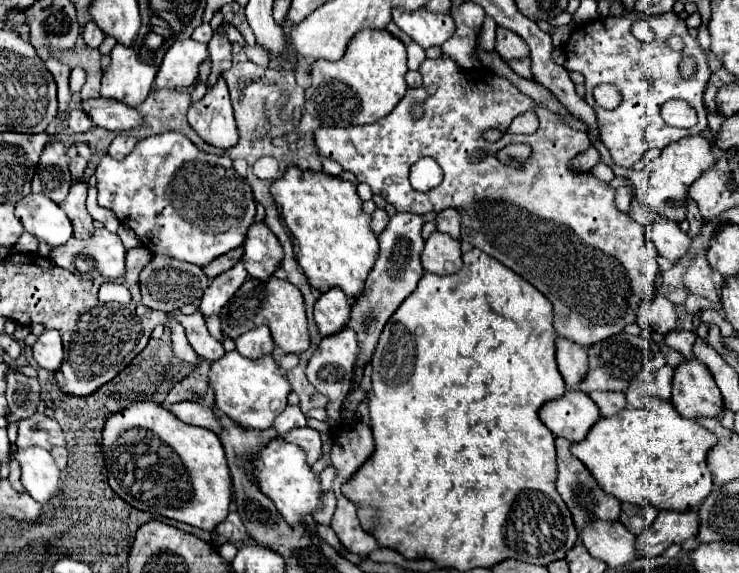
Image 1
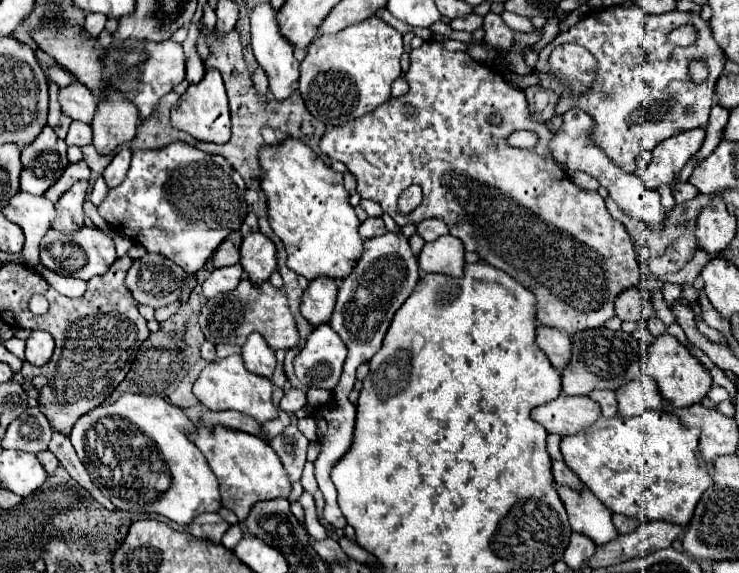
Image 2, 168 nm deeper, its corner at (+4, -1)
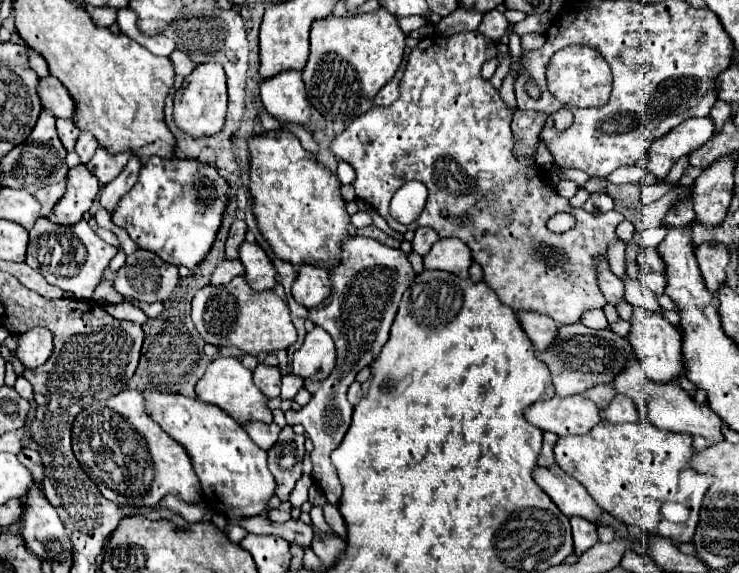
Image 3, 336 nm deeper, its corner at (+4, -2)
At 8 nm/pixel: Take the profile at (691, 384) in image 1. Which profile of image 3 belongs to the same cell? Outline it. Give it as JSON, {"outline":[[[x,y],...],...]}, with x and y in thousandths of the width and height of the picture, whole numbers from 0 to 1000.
{"outline":[[[858,538],[855,572],[850,583],[850,597],[855,600],[857,616],[866,635],[871,635],[871,649],[880,663],[896,670],[896,667],[912,667],[917,653],[926,653],[923,642],[923,586],[915,569],[909,569],[904,558],[899,558],[893,548],[877,545],[874,538]]]}

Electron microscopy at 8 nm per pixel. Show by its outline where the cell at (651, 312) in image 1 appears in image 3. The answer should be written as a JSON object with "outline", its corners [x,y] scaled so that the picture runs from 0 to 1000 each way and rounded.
{"outline":[[[817,447],[806,450],[806,482],[809,482],[809,499],[812,499],[820,527],[825,527],[825,531],[834,534],[839,524],[844,524],[844,496],[825,471],[823,454],[817,454]]]}

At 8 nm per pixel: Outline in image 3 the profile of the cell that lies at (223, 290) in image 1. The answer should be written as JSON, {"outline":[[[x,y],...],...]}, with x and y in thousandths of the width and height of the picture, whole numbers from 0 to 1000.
{"outline":[[[300,454],[300,457],[290,468],[284,492],[287,492],[290,499],[309,496],[317,482],[325,482],[325,478],[330,482],[330,464],[327,464],[325,454]]]}

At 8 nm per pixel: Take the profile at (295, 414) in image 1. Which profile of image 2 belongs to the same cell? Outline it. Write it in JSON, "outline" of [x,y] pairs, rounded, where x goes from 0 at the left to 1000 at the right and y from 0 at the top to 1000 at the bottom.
{"outline":[[[390,679],[387,689],[379,700],[379,714],[387,721],[401,721],[403,714],[409,714],[414,707],[414,689],[406,679]]]}

